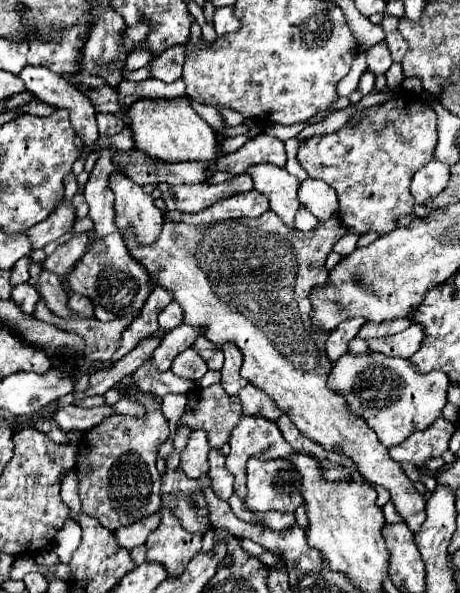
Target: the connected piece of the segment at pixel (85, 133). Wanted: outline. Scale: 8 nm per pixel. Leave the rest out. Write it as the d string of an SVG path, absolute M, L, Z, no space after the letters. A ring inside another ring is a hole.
M25 67L19 77L25 81L27 85L27 91L31 91L39 101L43 103L49 103L57 109L67 109L69 111L69 117L71 117L71 123L73 123L73 129L77 133L77 137L83 139L83 145L89 149L89 151L97 151L97 139L99 139L99 133L97 133L97 121L95 121L95 109L91 105L91 101L73 85L69 85L61 75L57 73L51 73L47 71L45 67Z

